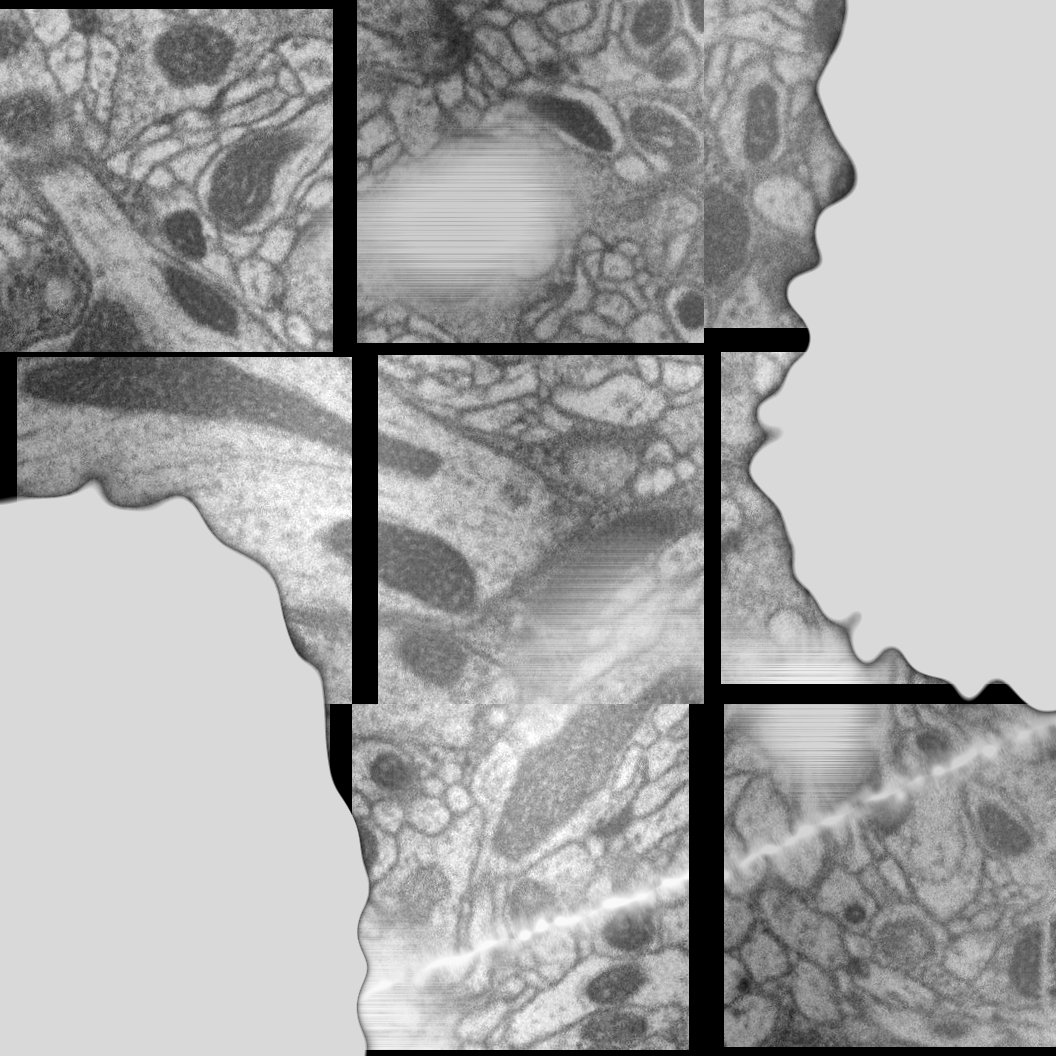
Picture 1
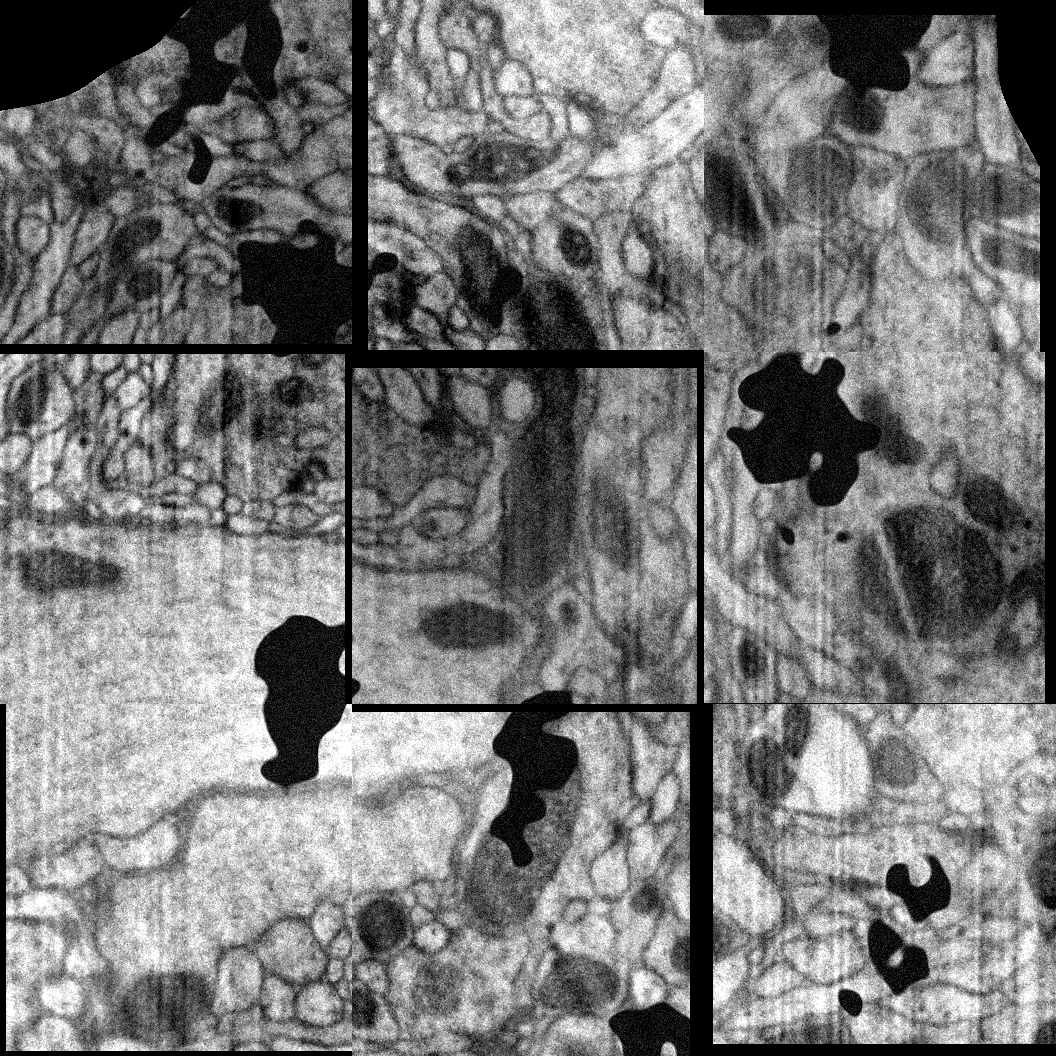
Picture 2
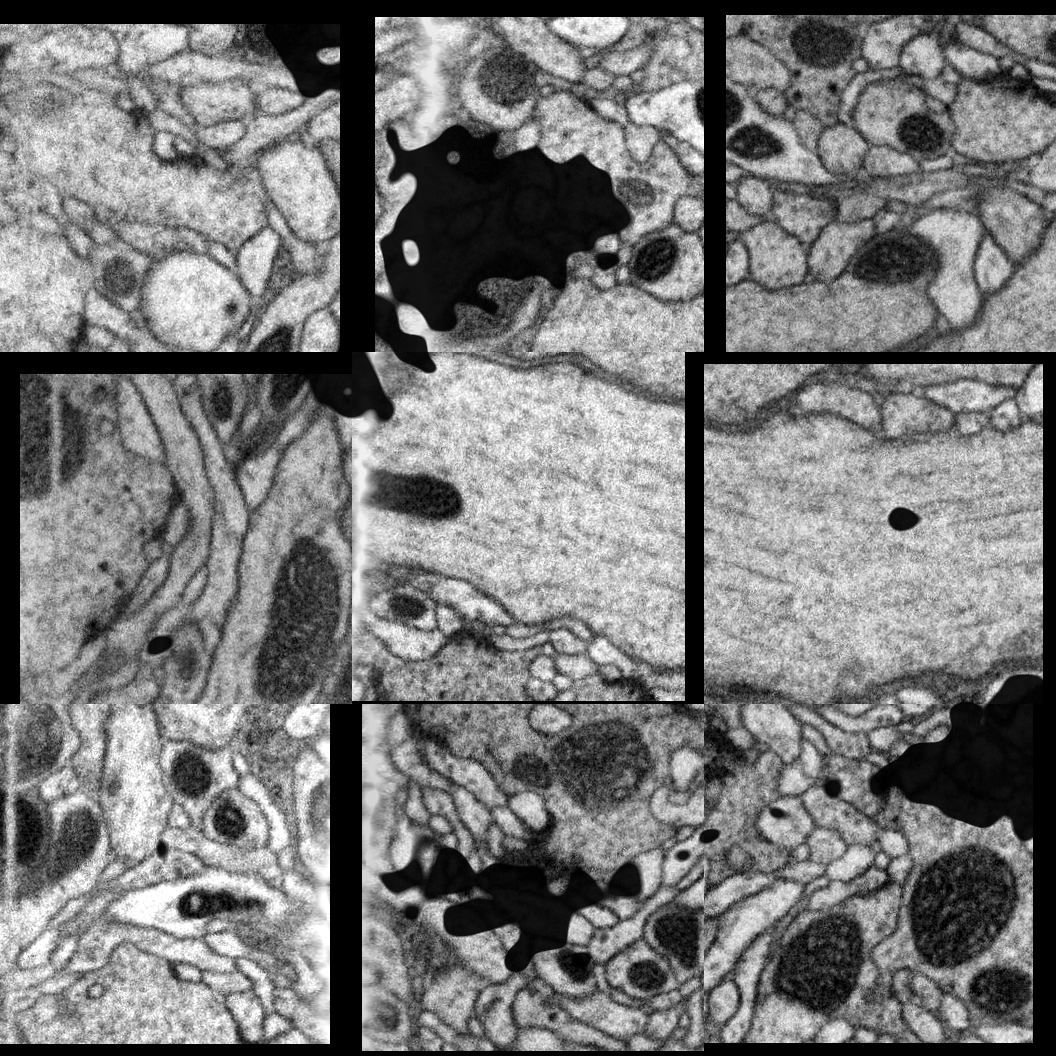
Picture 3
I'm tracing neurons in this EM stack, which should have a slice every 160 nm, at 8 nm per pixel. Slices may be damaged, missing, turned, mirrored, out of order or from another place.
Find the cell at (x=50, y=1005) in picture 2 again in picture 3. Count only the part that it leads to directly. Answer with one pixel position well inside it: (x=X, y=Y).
(x=992, y=268)

